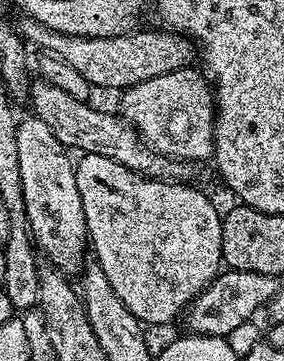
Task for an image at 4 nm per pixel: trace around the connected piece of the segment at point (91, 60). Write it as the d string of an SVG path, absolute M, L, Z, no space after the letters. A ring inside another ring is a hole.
M28 16L16 19L18 34L30 47L45 50L46 55L63 60L89 82L90 87L101 90L124 92L128 86L143 84L143 80L155 80L155 76L167 76L167 72L184 70L195 58L195 42L184 34L175 34L164 28L141 30L127 34L116 34L113 38L83 38L67 36L39 24L39 20Z

